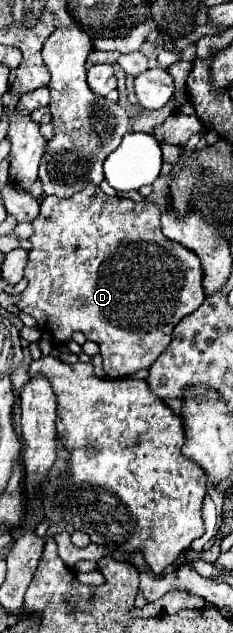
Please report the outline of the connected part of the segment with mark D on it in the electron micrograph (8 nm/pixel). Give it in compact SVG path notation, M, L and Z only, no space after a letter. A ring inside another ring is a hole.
M88 185L86 189L82 189L78 195L70 197L70 199L44 197L44 201L40 203L40 215L32 223L32 227L34 227L34 235L30 237L32 251L30 251L30 261L28 261L28 265L24 269L24 277L28 279L28 287L26 287L26 291L22 291L22 295L20 295L16 305L24 313L32 315L38 321L38 329L50 331L54 341L58 341L58 343L68 341L74 331L82 331L88 341L98 343L100 355L102 355L102 367L104 367L106 377L110 377L110 379L130 377L136 371L150 367L158 359L158 355L168 347L168 343L172 341L174 327L186 315L190 315L194 311L194 307L202 305L204 291L202 291L202 269L200 269L198 257L190 249L178 245L178 243L174 243L174 241L170 241L170 239L166 239L162 235L162 229L160 229L160 209L154 203L150 203L150 201L136 203L136 201L132 201L128 197L108 197L100 187L90 187Z

